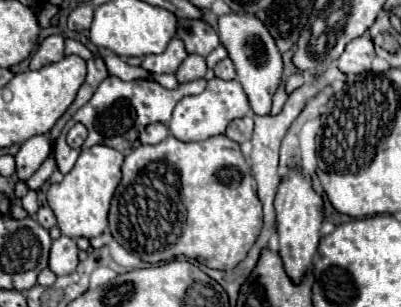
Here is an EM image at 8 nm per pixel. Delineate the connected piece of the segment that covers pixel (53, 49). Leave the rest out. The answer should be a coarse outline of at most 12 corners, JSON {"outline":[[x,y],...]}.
{"outline":[[55,34],[41,42],[31,58],[31,70],[59,62],[64,38]]}

